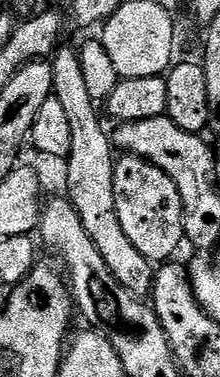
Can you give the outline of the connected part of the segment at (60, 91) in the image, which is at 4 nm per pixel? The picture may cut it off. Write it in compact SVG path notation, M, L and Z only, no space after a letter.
M64 46L55 53L51 66L54 70L52 91L58 98L58 102L62 102L62 106L66 109L66 118L70 121L72 134L72 152L66 157L69 192L67 192L67 195L82 218L82 226L86 226L86 234L90 234L94 246L98 246L98 254L102 254L102 258L106 258L106 266L110 266L114 278L118 278L118 282L122 282L122 286L126 286L126 290L130 290L134 295L141 298L147 297L152 291L152 284L156 281L154 264L153 261L147 260L136 249L134 242L130 242L130 238L126 238L126 230L122 230L122 222L118 222L118 210L114 202L114 170L116 169L117 157L112 156L114 144L110 139L110 132L104 129L104 124L100 121L99 114L96 113L98 102L92 97L89 87L86 86L86 78L82 74L80 57L73 49L71 52L67 46Z

